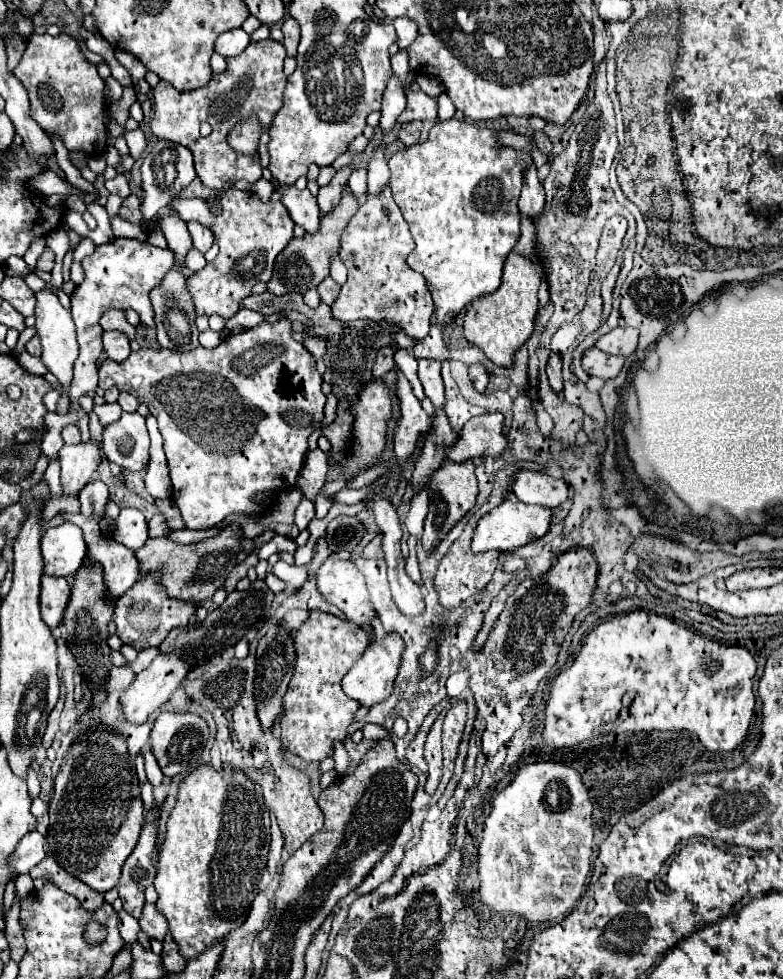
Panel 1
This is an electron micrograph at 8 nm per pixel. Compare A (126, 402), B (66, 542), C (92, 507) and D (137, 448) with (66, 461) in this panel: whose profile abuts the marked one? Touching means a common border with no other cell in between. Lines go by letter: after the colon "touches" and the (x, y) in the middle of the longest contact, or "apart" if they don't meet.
A: apart
B: apart
C: touches (85, 485)
D: touches (102, 450)

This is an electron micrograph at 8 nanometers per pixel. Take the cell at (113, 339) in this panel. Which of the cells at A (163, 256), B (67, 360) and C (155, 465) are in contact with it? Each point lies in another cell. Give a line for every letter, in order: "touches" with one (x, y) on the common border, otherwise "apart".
A: touches (101, 340)
B: apart
C: apart

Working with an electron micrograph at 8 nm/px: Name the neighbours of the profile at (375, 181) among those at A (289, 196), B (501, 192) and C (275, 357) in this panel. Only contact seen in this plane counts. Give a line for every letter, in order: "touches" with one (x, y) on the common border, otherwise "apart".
A: apart
B: touches (389, 172)
C: apart

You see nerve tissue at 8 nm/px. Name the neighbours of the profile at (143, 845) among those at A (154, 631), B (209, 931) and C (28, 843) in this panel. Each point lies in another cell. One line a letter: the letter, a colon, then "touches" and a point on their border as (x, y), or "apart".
A: apart
B: touches (155, 870)
C: apart

